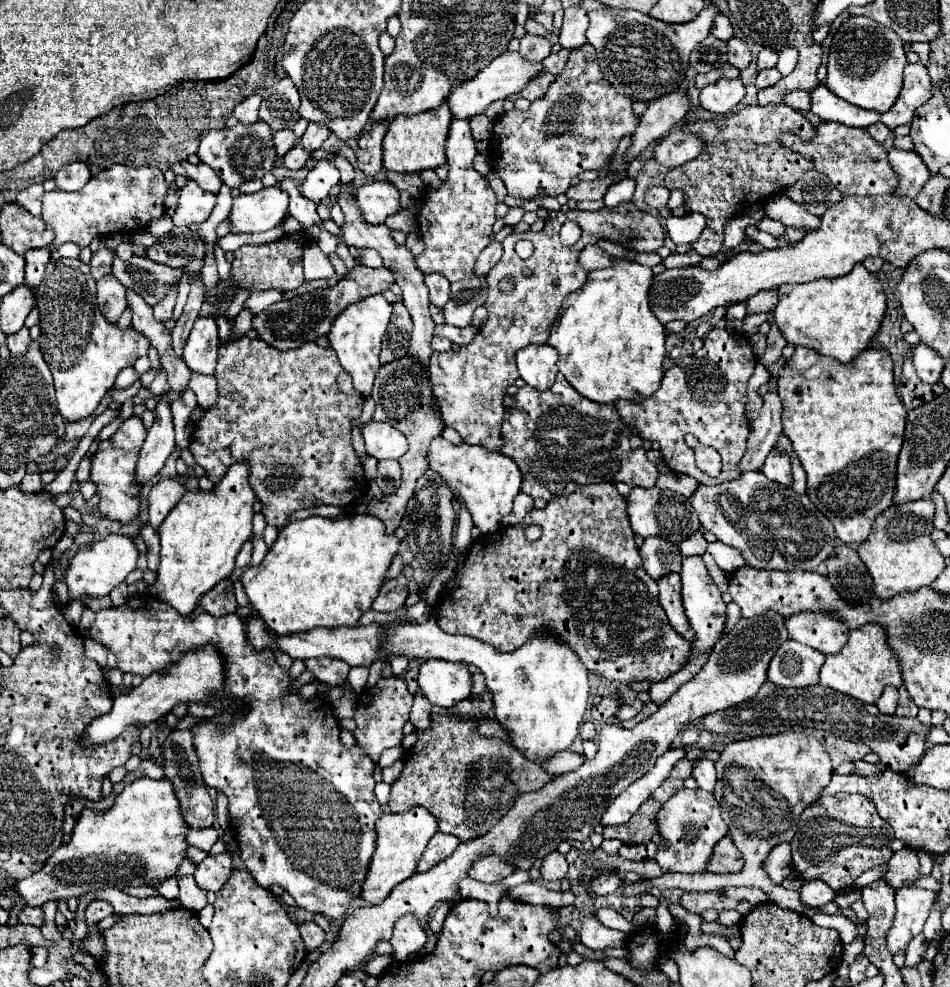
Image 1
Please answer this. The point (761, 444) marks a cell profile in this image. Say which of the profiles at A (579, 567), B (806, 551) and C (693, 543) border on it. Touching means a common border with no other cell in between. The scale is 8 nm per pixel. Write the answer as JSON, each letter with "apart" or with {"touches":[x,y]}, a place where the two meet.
{"A":"apart","B":{"touches":[750,470]},"C":"apart"}

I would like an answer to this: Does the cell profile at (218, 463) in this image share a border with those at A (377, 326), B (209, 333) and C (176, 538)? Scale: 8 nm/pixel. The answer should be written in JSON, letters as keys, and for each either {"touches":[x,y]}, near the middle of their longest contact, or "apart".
{"A":{"touches":[346,372]},"B":{"touches":[217,358]},"C":{"touches":[248,479]}}

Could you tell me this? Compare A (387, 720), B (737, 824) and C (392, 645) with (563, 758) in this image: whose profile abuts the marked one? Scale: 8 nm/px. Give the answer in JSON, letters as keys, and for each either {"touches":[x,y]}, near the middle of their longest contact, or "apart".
{"A":"apart","B":"apart","C":{"touches":[553,754]}}

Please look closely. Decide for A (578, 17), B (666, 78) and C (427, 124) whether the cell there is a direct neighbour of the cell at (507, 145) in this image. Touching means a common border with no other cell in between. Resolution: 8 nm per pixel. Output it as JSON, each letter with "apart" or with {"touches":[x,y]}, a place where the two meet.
{"A":{"touches":[577,46]},"B":{"touches":[604,76]},"C":"apart"}

